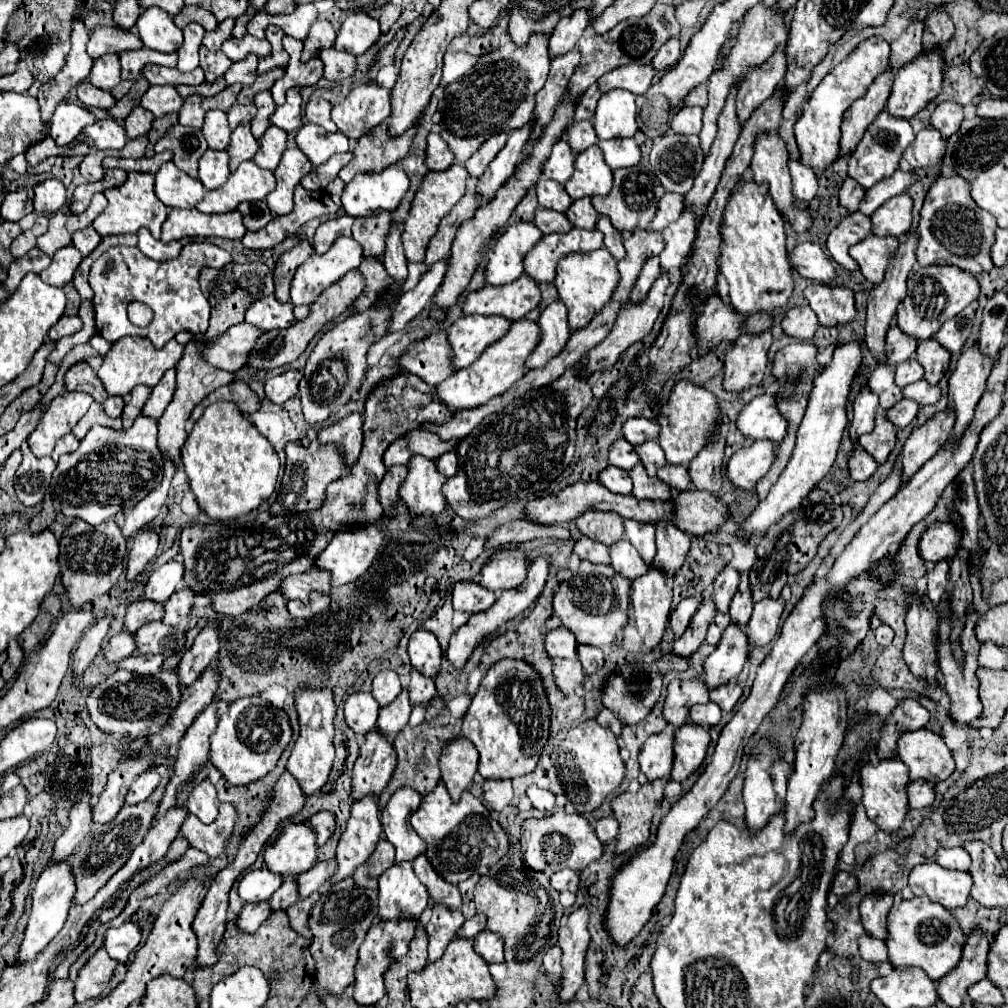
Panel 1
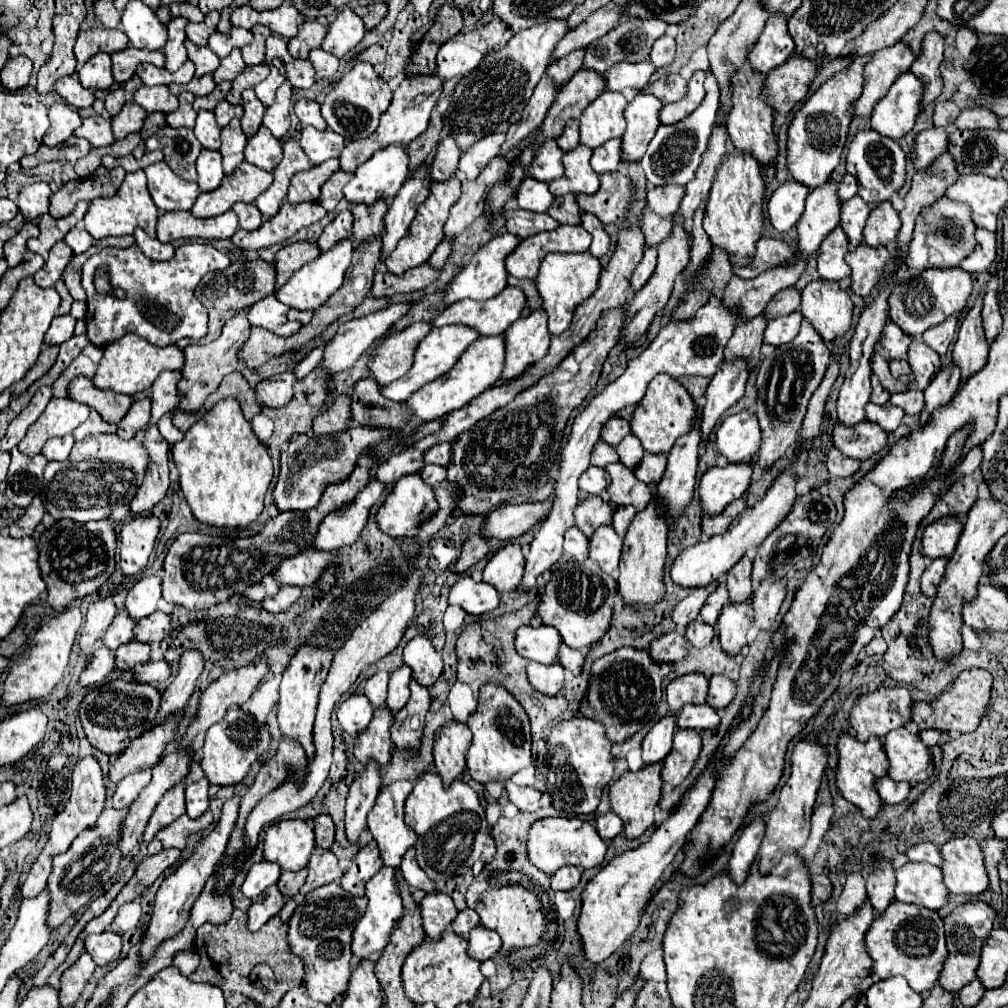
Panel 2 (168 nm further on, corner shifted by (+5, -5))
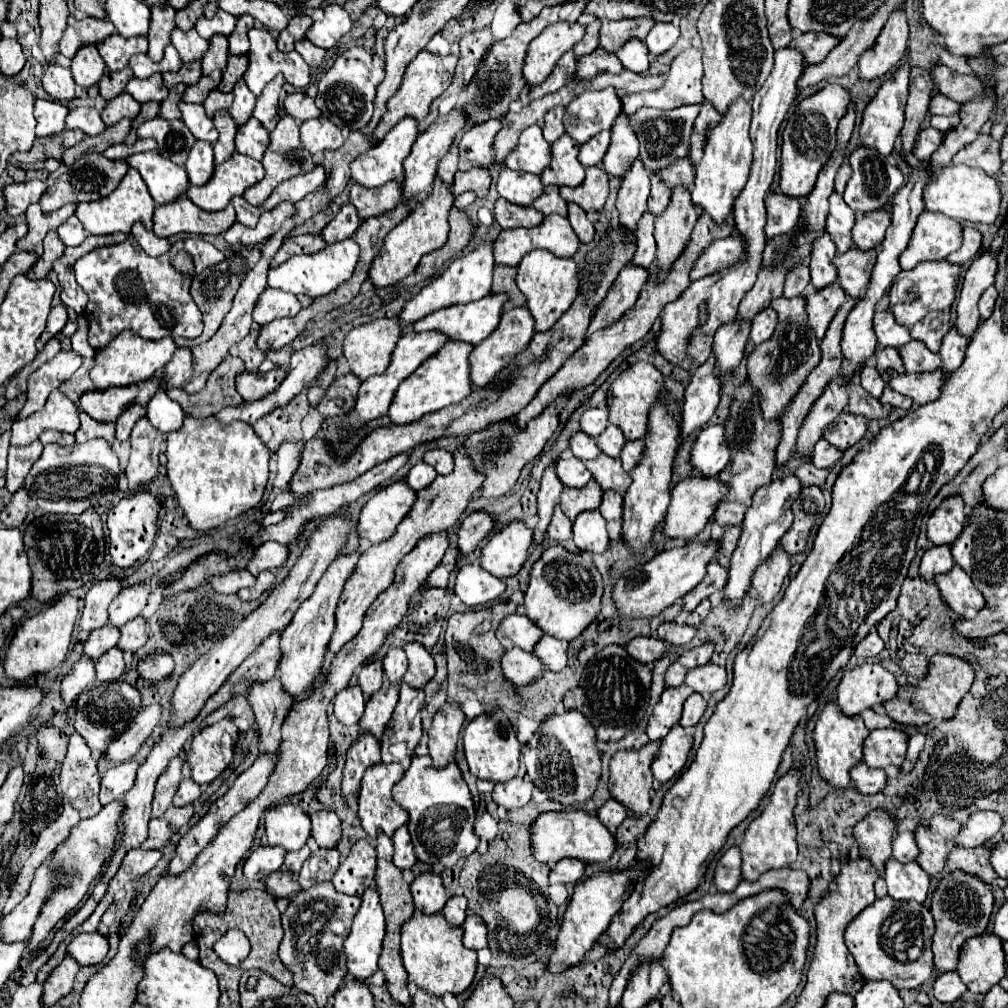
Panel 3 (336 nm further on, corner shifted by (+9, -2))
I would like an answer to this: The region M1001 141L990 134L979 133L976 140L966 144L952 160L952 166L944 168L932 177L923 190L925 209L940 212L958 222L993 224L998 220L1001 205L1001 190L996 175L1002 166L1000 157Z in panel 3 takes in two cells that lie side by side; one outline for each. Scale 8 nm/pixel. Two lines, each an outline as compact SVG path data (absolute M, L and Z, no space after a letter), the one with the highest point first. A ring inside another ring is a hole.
M979 133L976 140L972 140L955 154L952 165L979 168L988 176L996 177L1002 166L1000 149L1001 141L995 140L990 134Z
M952 165L932 177L923 190L925 209L940 212L958 222L993 224L998 220L1001 205L1001 190L996 177L988 176L984 170L965 165Z

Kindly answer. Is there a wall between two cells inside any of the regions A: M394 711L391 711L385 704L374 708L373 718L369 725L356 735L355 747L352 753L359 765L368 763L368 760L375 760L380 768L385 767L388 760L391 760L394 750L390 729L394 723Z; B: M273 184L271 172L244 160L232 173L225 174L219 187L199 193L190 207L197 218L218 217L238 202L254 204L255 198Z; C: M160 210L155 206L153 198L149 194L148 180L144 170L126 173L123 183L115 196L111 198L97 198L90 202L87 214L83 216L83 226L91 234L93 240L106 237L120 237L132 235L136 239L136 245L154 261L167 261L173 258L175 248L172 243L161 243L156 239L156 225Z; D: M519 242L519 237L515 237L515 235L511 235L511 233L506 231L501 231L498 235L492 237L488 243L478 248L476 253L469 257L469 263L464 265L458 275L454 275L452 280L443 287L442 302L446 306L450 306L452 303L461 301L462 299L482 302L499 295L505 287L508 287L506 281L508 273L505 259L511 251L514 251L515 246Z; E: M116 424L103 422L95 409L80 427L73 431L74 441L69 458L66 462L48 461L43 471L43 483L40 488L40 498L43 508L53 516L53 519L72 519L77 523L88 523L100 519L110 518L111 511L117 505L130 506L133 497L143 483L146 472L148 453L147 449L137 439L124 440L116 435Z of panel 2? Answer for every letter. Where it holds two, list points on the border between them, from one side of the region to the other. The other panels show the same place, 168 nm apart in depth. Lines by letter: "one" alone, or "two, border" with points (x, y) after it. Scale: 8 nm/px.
A: one
B: one
C: two, border (134, 233), (134, 230), (139, 227), (155, 238)
D: one
E: two, border (115, 434), (108, 432), (93, 433), (86, 435), (76, 442)

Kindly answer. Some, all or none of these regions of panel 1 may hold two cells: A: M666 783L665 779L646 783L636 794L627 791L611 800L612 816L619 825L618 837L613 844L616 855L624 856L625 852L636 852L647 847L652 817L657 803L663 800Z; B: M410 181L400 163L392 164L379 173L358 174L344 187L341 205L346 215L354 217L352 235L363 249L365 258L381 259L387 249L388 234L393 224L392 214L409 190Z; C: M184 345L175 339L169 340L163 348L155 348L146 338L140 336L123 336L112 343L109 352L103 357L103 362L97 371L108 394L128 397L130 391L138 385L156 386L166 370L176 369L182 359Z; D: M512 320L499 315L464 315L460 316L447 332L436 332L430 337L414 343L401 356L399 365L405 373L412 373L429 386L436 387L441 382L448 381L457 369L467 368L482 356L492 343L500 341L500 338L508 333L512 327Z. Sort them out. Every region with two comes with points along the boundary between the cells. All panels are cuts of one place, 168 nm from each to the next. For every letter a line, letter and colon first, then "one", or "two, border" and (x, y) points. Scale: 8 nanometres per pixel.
A: one
B: two, border (390, 213), (381, 212), (376, 216), (354, 218)
C: one
D: two, border (447, 332), (447, 338), (453, 351), (452, 360), (457, 368)

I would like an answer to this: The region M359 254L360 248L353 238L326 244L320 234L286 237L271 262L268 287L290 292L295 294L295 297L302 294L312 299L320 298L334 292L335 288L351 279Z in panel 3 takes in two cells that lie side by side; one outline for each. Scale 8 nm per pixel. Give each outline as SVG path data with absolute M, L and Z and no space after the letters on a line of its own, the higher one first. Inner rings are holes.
M304 234L300 236L286 237L279 251L275 254L274 260L271 262L270 269L277 268L287 262L289 258L295 255L315 254L322 248L325 248L323 238L320 234Z
M346 238L340 242L326 244L325 248L315 254L295 255L281 266L269 269L268 287L290 292L295 294L295 297L297 294L302 294L312 299L320 298L329 292L334 292L335 288L351 279L358 264L359 254L360 248L357 242L353 238Z

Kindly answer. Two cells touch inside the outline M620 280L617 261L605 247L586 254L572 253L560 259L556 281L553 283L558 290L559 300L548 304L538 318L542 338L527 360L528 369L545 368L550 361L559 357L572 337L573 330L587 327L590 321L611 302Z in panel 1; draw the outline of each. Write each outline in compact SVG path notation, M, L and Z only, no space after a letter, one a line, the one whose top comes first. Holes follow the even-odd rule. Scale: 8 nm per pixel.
M605 247L586 254L572 253L560 259L556 281L553 284L558 290L559 300L568 308L568 323L573 330L587 327L590 321L611 302L620 280L617 261Z
M561 300L548 304L537 323L542 338L527 360L528 369L545 368L550 361L559 357L573 332L568 323L568 308Z

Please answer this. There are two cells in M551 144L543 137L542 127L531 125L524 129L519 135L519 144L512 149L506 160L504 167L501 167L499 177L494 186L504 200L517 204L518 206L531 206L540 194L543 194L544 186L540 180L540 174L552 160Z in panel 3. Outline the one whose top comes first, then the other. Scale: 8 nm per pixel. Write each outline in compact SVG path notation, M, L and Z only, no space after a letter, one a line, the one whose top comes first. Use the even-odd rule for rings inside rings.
M531 125L519 135L519 144L512 149L504 167L540 175L552 160L551 144L543 137L542 127Z
M501 167L499 177L494 186L504 200L518 206L531 206L540 194L543 194L544 186L540 175L529 174Z

